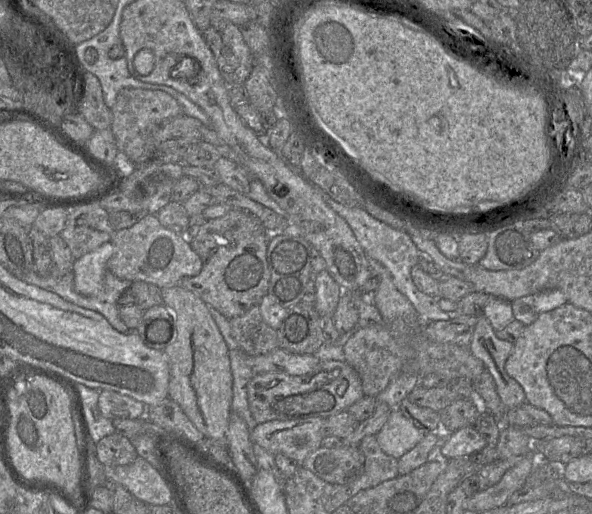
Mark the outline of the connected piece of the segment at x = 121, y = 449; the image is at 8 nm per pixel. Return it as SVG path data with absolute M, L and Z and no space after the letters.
M115 432L96 443L96 454L101 464L108 469L128 465L138 458L130 439Z

